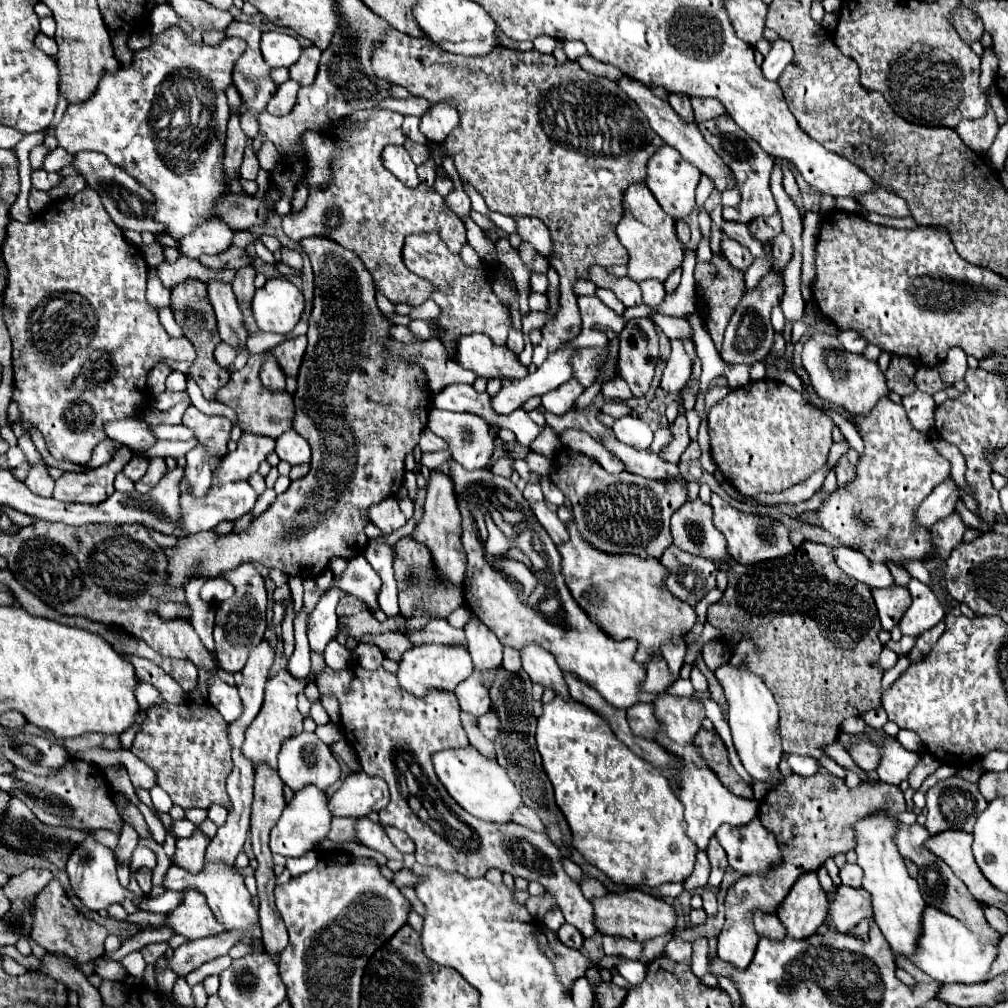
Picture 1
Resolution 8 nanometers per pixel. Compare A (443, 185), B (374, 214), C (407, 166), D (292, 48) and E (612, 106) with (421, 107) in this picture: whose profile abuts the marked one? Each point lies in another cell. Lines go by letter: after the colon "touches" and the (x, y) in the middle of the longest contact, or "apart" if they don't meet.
A: apart
B: touches (392, 110)
C: apart
D: apart
E: touches (422, 97)

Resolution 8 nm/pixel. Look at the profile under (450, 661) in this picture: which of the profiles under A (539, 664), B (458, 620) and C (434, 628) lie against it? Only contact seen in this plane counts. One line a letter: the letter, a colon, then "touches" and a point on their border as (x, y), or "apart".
A: apart
B: apart
C: touches (441, 644)

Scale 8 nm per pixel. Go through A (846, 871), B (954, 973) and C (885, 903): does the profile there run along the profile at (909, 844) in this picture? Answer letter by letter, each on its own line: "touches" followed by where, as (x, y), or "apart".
A: apart
B: touches (958, 920)
C: touches (895, 843)

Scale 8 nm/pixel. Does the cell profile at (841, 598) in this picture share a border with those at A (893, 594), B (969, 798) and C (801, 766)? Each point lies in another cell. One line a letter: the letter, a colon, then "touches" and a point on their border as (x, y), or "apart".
A: touches (876, 609)
B: apart
C: touches (802, 754)

